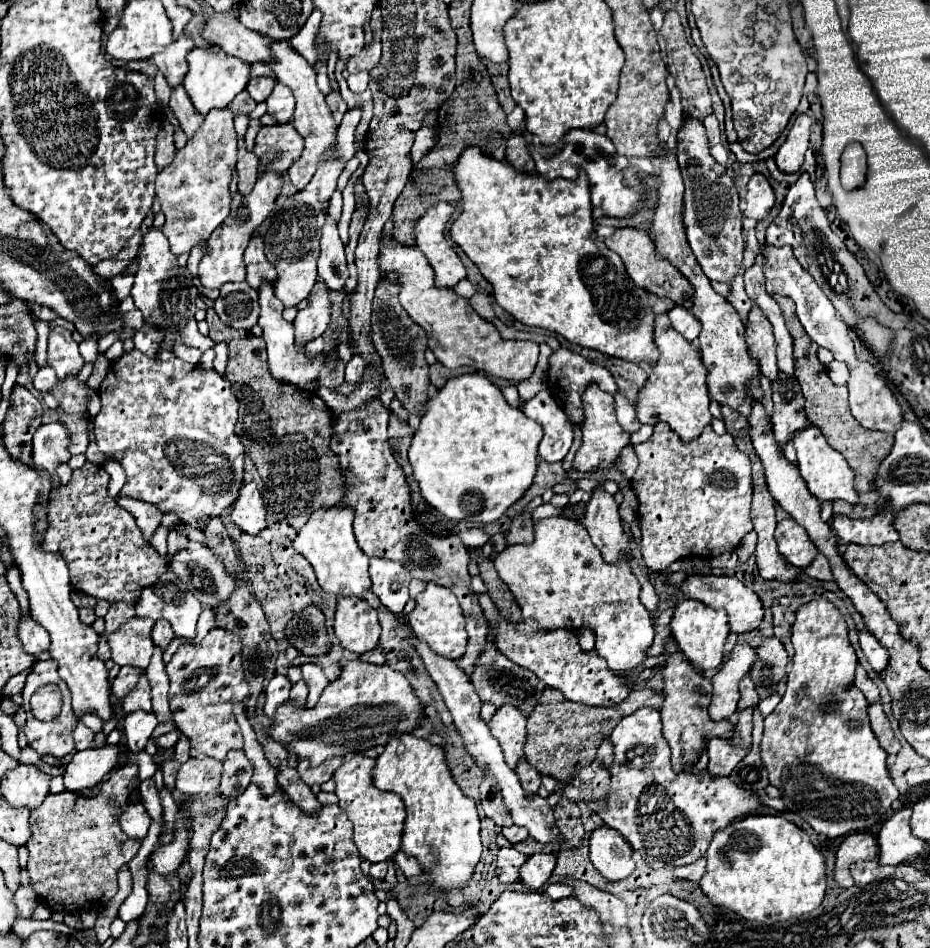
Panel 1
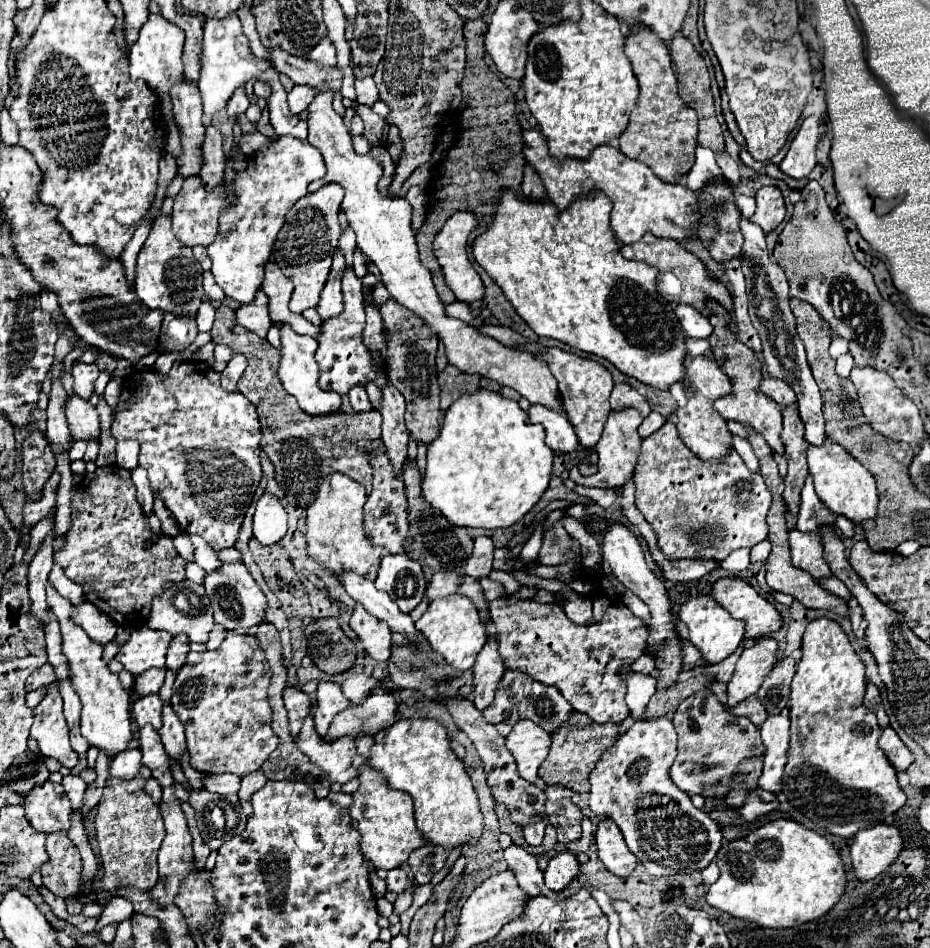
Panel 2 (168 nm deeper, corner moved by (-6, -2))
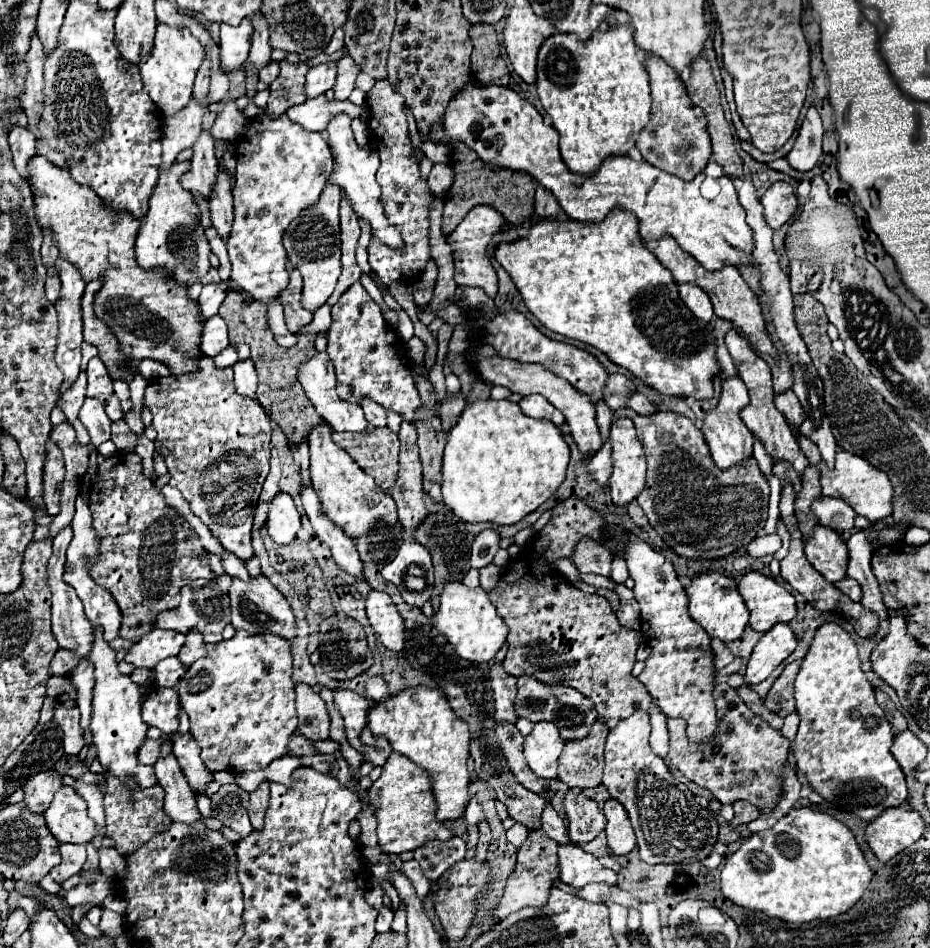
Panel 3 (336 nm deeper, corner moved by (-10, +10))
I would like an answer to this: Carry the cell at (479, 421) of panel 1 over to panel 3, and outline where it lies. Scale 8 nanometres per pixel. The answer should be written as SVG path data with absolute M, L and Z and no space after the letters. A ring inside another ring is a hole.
M485 399L469 403L455 427L449 431L449 439L443 453L443 481L441 495L447 507L461 519L469 523L491 521L499 525L513 525L521 521L527 513L535 511L543 501L547 501L565 479L565 469L569 463L569 447L557 427L547 419L527 417L517 403L509 399Z

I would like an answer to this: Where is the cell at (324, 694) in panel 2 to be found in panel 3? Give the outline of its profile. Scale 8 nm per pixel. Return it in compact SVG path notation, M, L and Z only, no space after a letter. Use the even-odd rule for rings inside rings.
M333 689L333 703L339 709L343 723L345 723L345 735L347 741L361 751L361 743L359 743L359 733L367 723L367 707L369 701L365 697L361 697L355 691L349 689Z

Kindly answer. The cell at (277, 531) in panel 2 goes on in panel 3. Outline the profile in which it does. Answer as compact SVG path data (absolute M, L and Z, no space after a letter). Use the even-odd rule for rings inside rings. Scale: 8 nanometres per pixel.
M277 493L273 497L265 525L275 543L287 545L295 539L295 533L301 527L301 519L299 519L299 511L297 511L291 495Z

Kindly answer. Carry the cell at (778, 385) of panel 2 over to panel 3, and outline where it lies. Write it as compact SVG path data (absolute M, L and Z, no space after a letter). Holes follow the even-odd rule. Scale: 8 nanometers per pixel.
M791 389L775 395L775 405L791 425L801 425L803 423L803 407L801 407L797 395Z

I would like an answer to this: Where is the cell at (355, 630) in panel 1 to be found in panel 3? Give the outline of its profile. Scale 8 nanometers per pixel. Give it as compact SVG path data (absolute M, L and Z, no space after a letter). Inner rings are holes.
M371 591L365 599L365 611L367 619L373 627L373 631L379 635L381 643L387 649L401 651L403 649L403 639L405 639L405 627L403 619L397 613L395 603L387 593L381 591Z

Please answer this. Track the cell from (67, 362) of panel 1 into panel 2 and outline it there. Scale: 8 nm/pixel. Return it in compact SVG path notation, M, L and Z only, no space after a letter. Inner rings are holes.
M75 363L71 369L71 375L75 379L75 393L81 395L81 399L89 399L95 391L95 381L99 377L99 367L95 363Z

